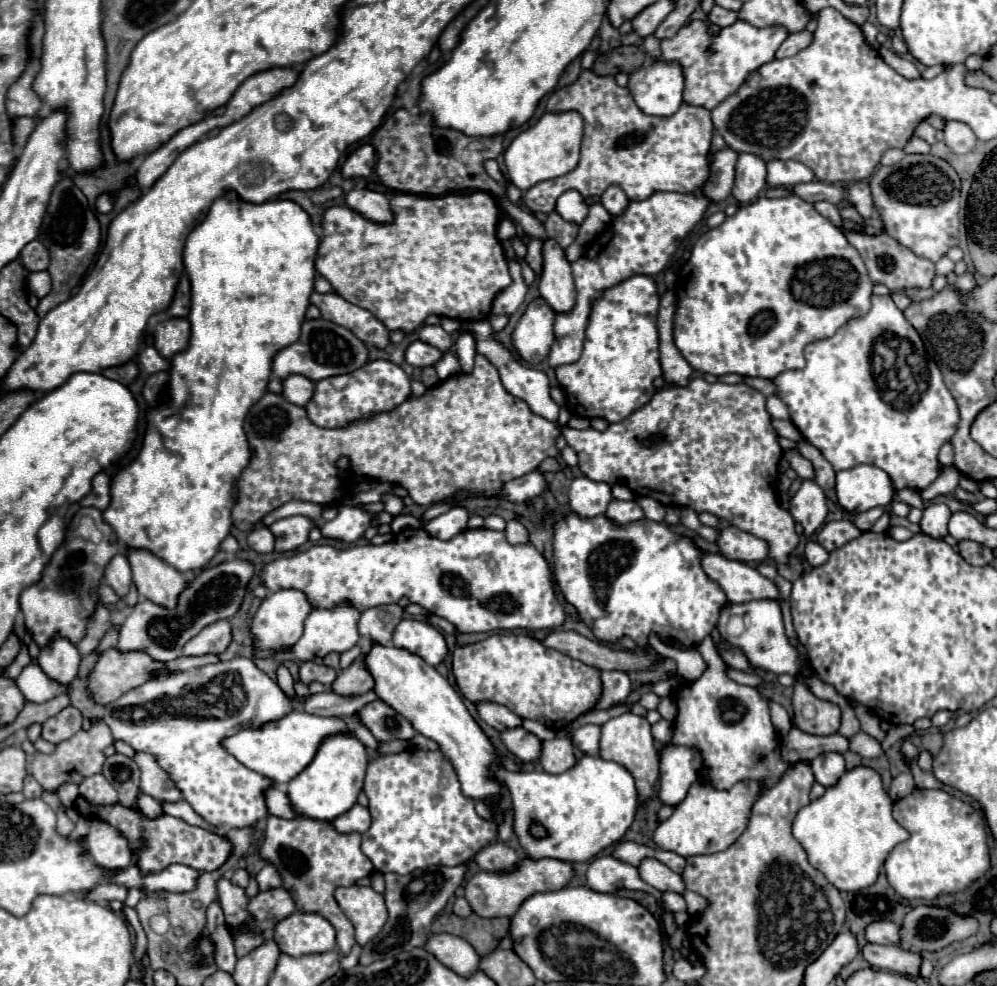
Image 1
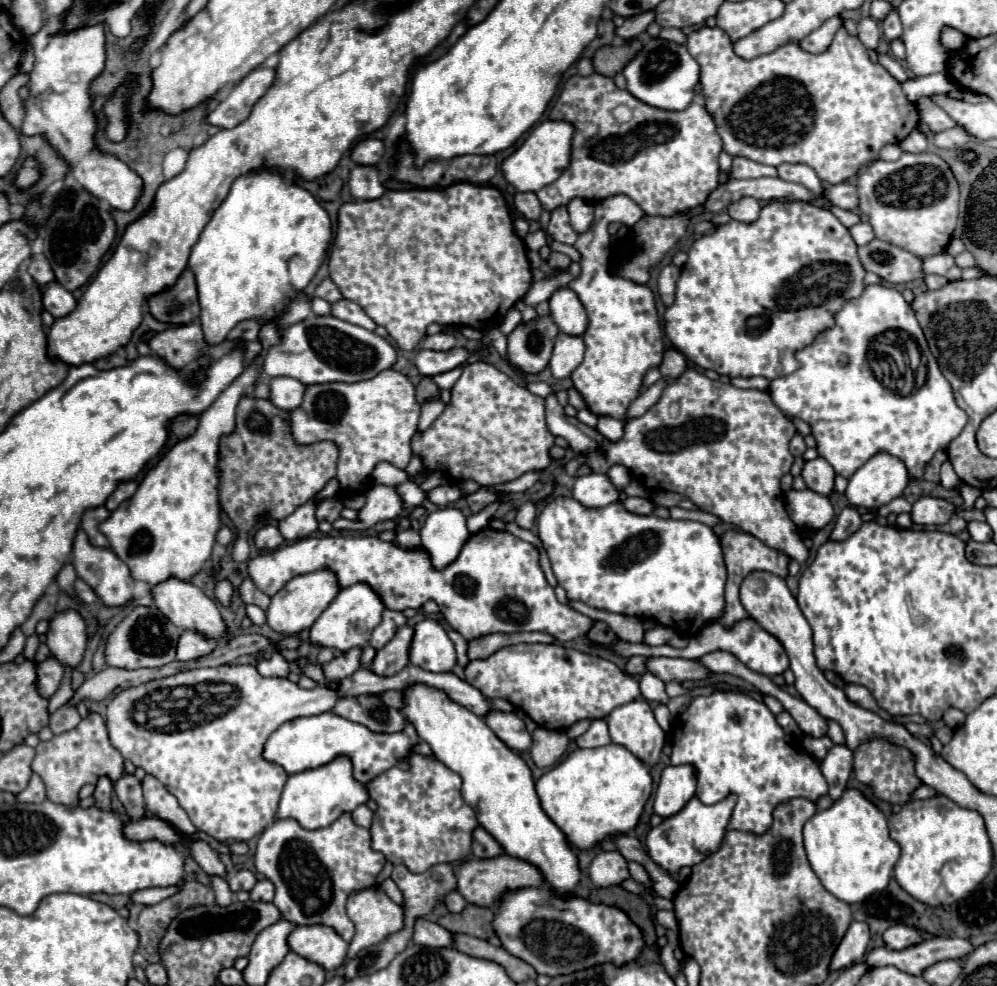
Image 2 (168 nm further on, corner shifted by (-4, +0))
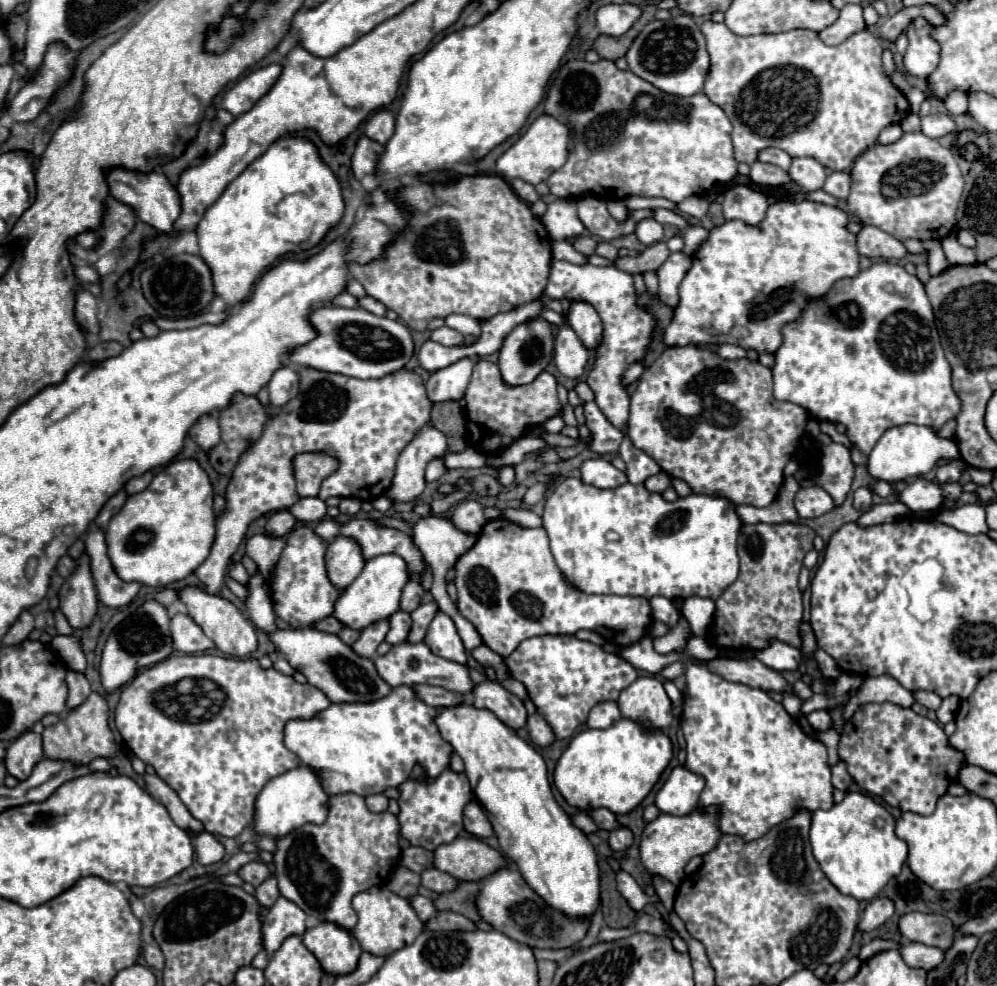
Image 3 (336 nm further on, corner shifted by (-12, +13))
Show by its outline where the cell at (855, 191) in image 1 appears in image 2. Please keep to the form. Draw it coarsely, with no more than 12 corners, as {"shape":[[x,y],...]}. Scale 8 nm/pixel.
{"shape":[[850,182],[824,190],[824,198],[842,208],[856,210],[858,194]]}

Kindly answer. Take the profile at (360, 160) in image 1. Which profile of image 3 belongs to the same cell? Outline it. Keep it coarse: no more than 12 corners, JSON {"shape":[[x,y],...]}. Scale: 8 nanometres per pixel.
{"shape":[[374,113],[364,129],[366,137],[388,143],[394,135],[394,115]]}

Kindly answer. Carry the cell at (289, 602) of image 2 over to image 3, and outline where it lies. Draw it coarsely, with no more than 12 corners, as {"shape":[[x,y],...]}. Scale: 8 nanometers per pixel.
{"shape":[[336,537],[326,551],[326,573],[346,589],[362,571],[356,541]]}

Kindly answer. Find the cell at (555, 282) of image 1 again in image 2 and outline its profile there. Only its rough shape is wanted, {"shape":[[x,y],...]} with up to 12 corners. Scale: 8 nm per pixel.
{"shape":[[570,288],[550,298],[550,316],[558,330],[582,336],[588,316]]}

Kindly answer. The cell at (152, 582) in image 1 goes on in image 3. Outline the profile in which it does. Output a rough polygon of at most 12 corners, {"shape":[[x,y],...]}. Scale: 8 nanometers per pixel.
{"shape":[[194,585],[178,599],[222,653],[256,649],[254,625],[234,603]]}

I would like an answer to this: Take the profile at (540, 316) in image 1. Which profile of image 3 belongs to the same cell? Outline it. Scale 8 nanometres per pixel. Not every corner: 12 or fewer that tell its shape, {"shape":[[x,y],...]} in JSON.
{"shape":[[536,317],[504,339],[508,385],[530,383],[554,351],[554,327]]}

